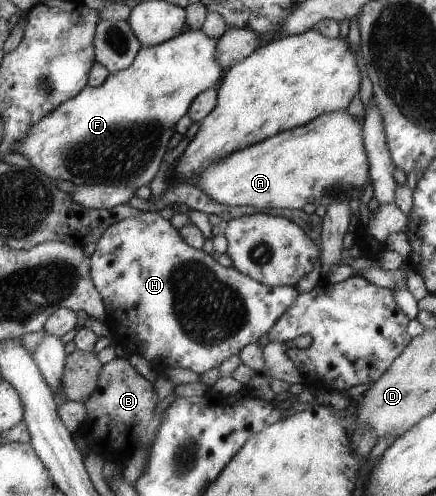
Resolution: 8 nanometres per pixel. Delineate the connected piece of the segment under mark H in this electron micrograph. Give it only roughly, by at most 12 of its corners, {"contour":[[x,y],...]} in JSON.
{"contour":[[158,212],[91,255],[163,375],[263,343],[300,295],[224,267]]}

